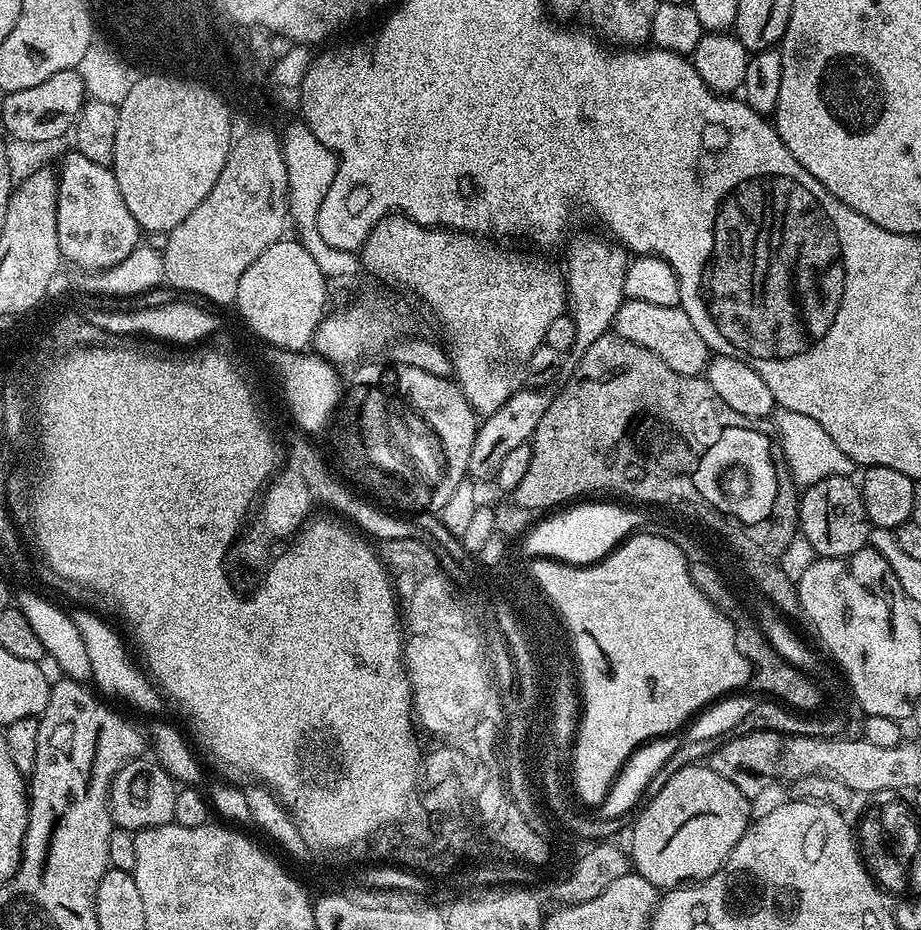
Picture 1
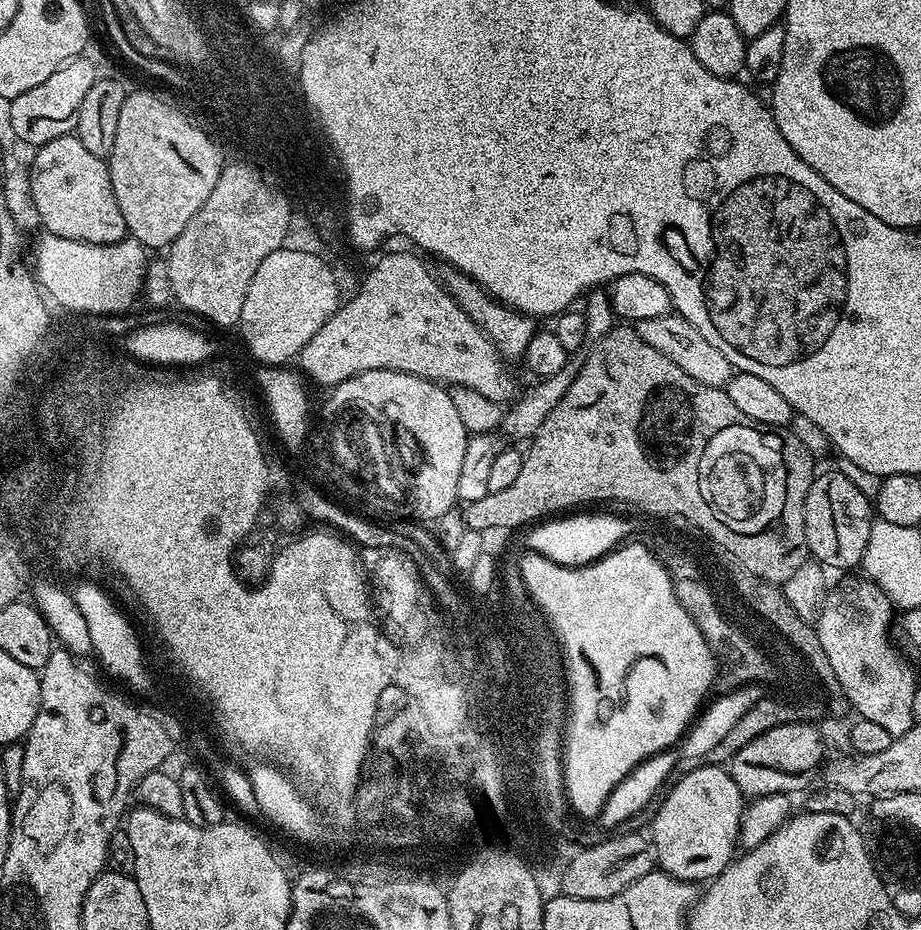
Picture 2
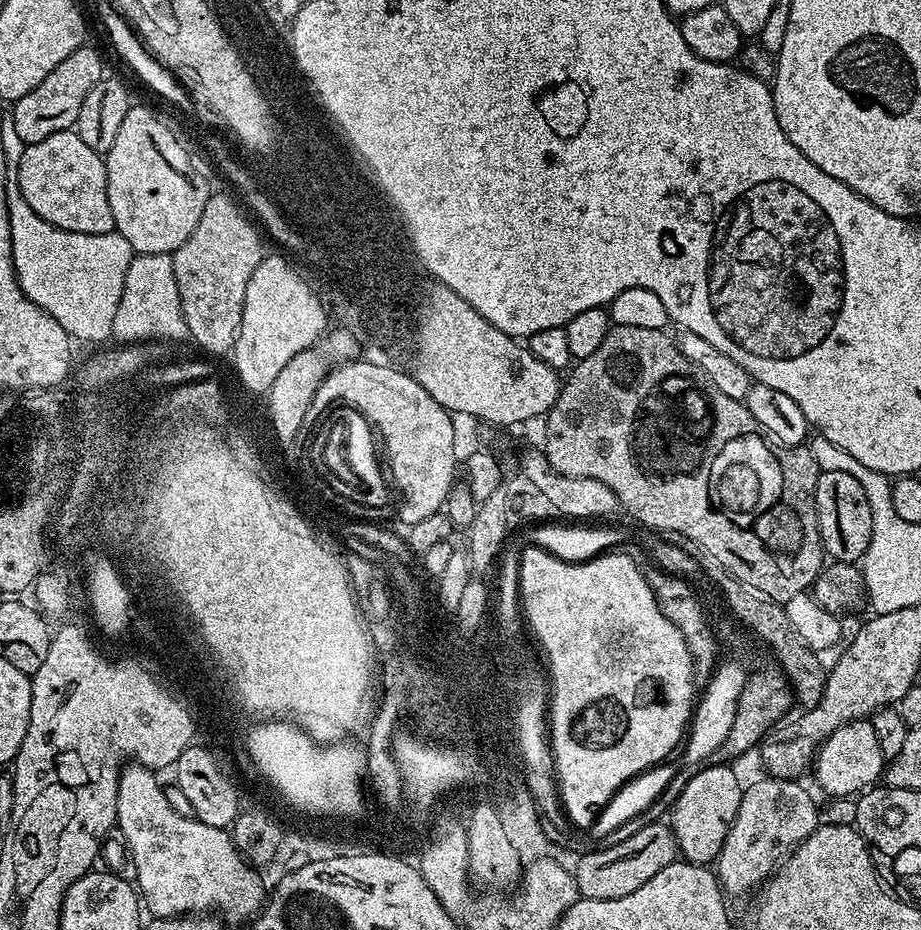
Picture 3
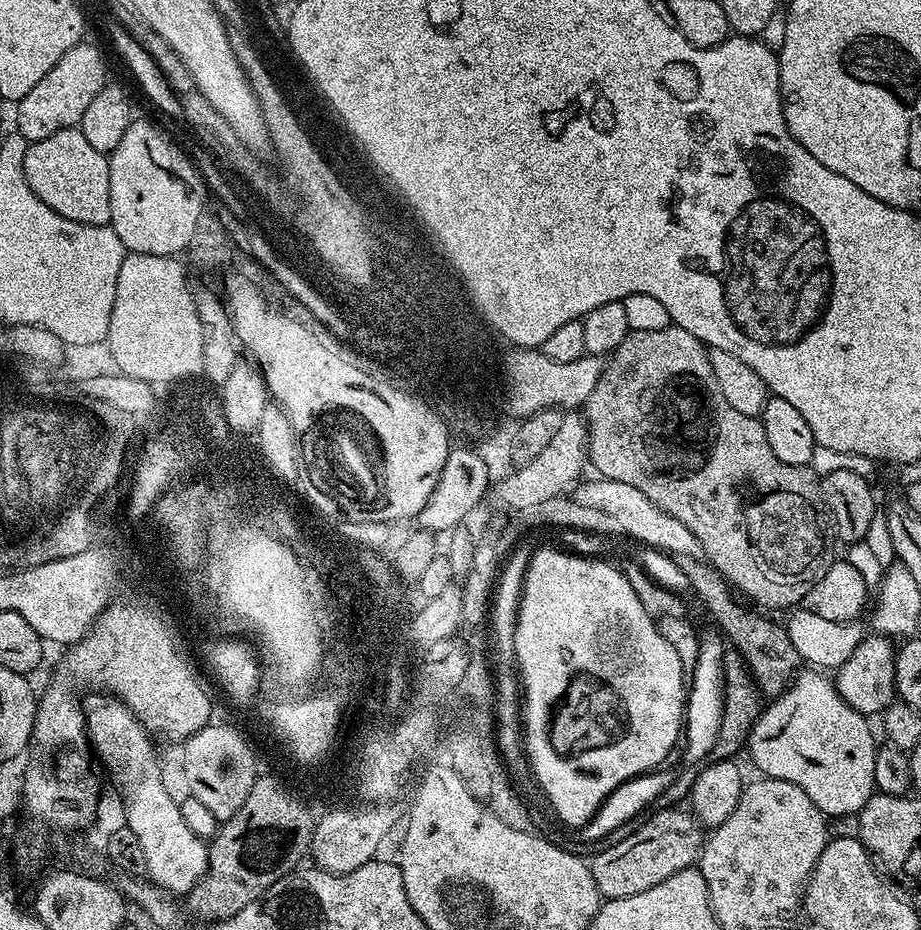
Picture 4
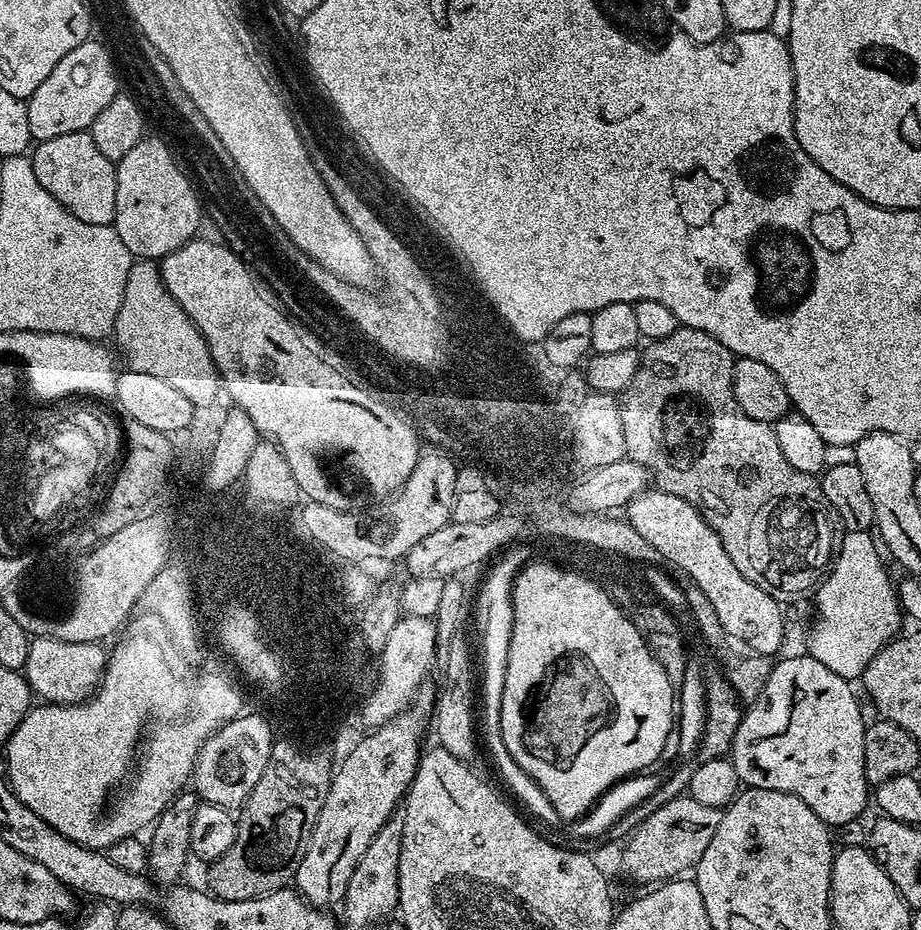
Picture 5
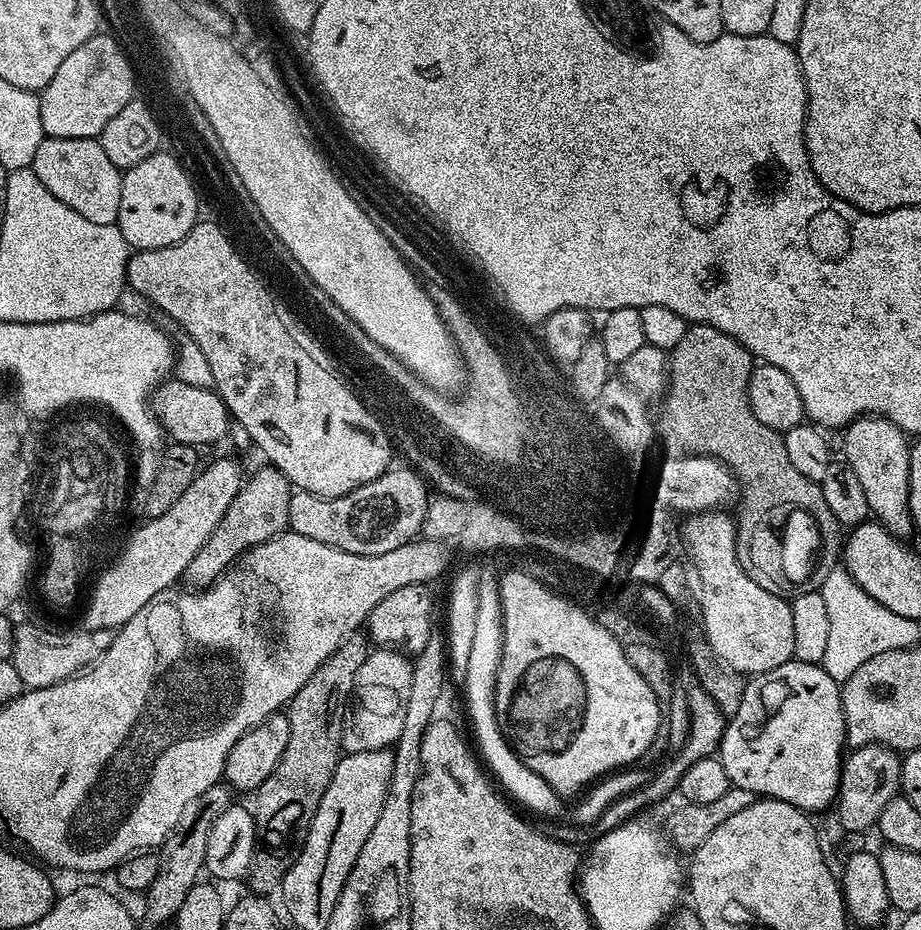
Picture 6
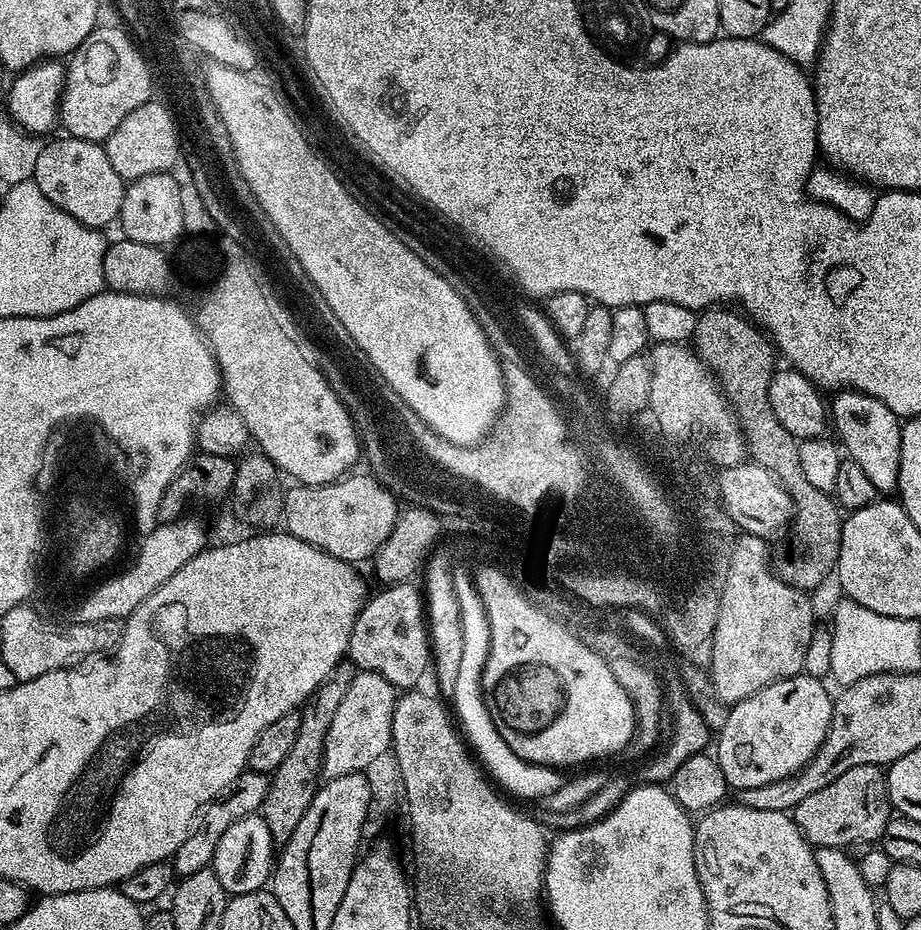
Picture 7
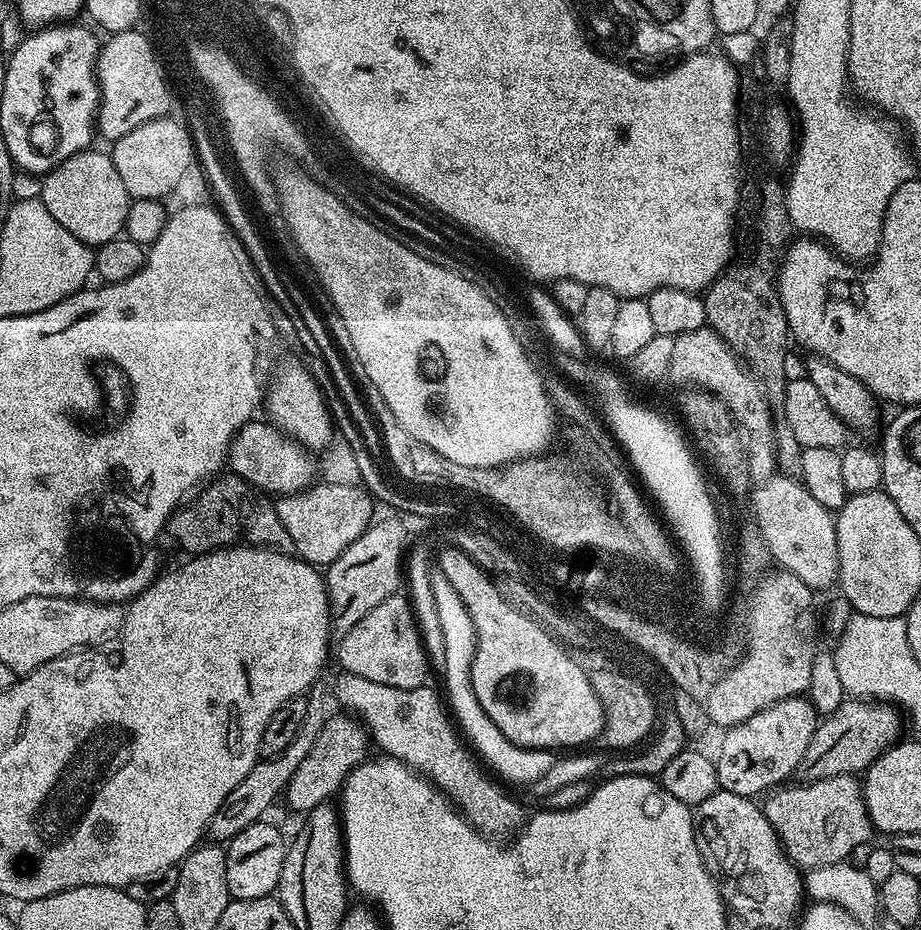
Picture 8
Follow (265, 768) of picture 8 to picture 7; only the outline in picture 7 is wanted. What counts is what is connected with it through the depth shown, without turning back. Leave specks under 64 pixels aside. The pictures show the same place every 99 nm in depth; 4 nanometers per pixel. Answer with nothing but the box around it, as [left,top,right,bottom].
[174,770,270,878]

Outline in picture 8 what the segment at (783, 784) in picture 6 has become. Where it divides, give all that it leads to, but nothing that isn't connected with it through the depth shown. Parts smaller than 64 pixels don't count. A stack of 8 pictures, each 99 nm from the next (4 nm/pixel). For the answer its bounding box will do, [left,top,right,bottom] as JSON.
[715,696,818,798]

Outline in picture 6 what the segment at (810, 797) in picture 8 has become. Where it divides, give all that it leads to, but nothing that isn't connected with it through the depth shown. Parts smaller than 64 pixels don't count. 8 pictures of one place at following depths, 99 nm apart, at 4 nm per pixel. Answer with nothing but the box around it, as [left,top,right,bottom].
[834,744,902,833]

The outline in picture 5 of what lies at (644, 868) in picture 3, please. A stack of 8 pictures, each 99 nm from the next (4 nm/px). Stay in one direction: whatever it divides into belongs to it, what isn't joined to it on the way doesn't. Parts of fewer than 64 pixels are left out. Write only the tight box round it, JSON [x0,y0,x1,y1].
[620,794,724,886]

